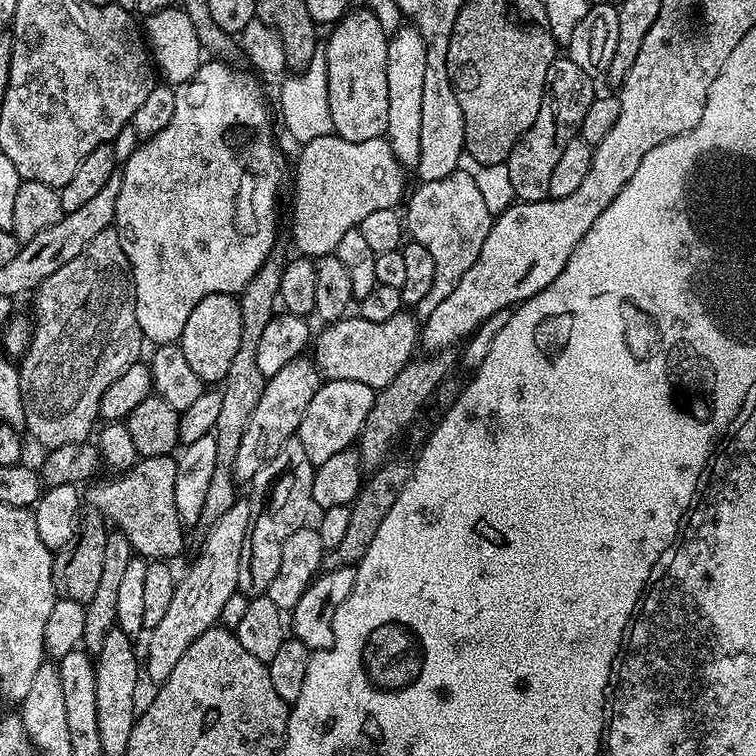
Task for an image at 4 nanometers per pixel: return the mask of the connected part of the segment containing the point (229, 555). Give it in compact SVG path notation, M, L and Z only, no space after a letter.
M238 498L218 522L214 522L207 529L208 534L200 544L200 553L196 561L188 568L185 576L181 575L176 581L174 598L162 622L154 626L148 633L148 657L143 657L142 668L153 680L153 685L159 686L170 678L174 666L190 650L190 642L206 630L220 624L222 606L231 596L238 592L238 566L242 562L242 550L248 540L248 527L252 524L252 515L247 499Z

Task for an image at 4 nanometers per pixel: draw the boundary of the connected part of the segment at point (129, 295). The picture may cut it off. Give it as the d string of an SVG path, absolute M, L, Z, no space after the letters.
M115 227L102 230L102 234L86 245L82 254L70 258L62 270L54 270L46 282L38 285L34 299L36 324L34 320L28 337L28 349L18 360L24 428L44 450L70 446L70 442L85 442L93 435L100 420L102 394L106 394L107 388L120 375L126 374L130 366L137 364L141 359L140 351L146 347L144 335L138 326L132 263L126 258L126 250L122 250Z

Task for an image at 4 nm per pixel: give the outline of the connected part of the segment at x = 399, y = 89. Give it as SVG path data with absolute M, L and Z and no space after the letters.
M400 26L388 37L386 54L386 94L390 98L390 110L386 110L386 139L394 150L394 158L404 165L405 169L415 169L420 157L418 141L422 134L422 85L426 75L426 42L415 26Z

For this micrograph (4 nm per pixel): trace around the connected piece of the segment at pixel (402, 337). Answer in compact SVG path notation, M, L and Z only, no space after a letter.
M402 310L387 322L366 322L358 314L329 323L320 337L315 337L316 356L314 363L320 369L321 377L346 382L366 382L366 386L382 389L394 378L398 370L413 359L418 348L421 325L415 315Z

